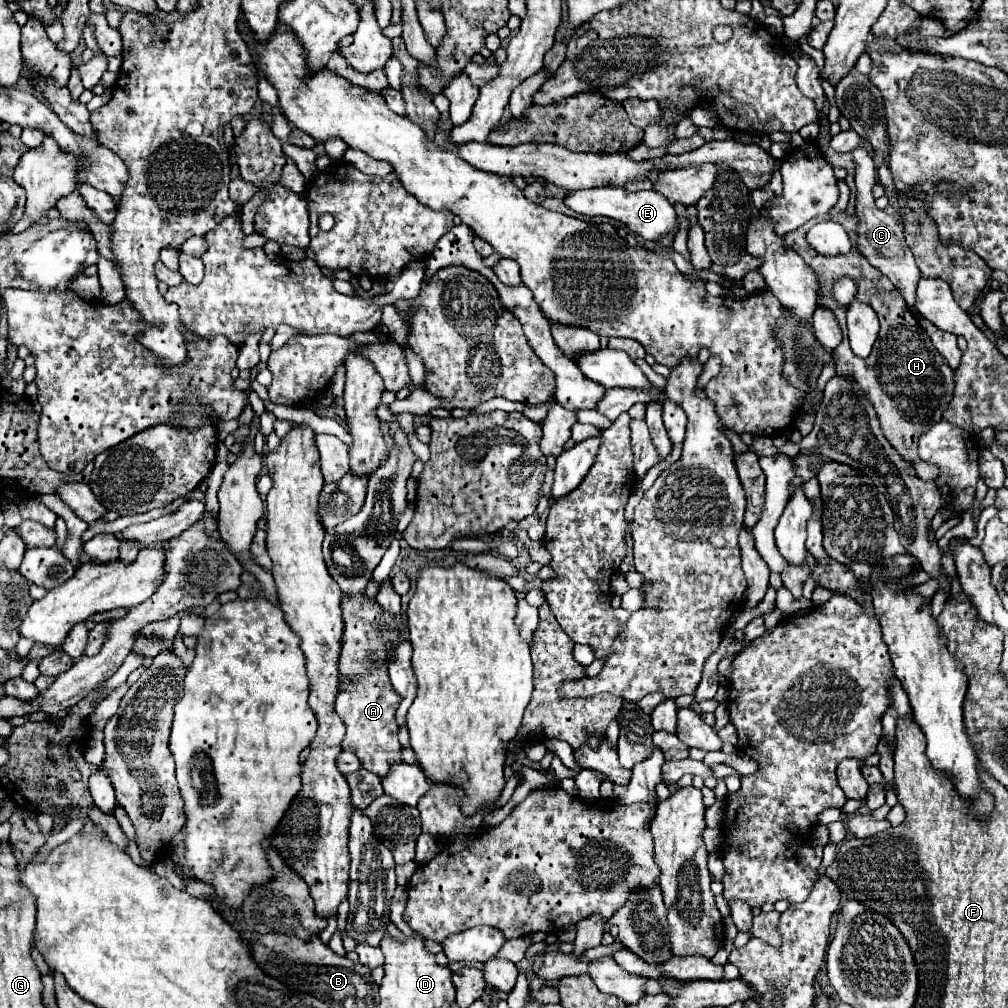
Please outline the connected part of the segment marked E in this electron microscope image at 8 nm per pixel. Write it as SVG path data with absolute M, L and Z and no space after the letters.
M593 187L593 189L583 189L583 191L571 191L565 197L565 203L569 209L581 215L589 215L589 217L601 215L601 217L617 219L647 241L659 241L661 237L671 235L677 229L675 207L657 191L629 193L625 187Z

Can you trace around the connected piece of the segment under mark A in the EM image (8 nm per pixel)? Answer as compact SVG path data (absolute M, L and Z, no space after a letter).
M363 595L343 597L341 603L345 633L343 647L339 657L339 673L343 691L337 695L335 713L347 727L343 749L351 751L359 757L361 767L385 777L393 763L403 763L401 743L397 739L397 723L395 709L401 697L393 691L389 681L387 659L393 641L399 637L395 619L385 613L375 599L365 599Z

